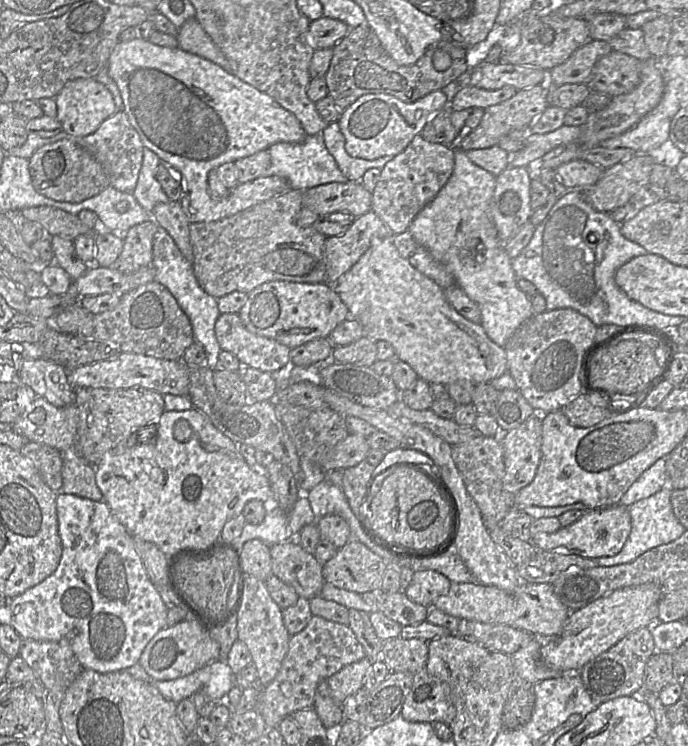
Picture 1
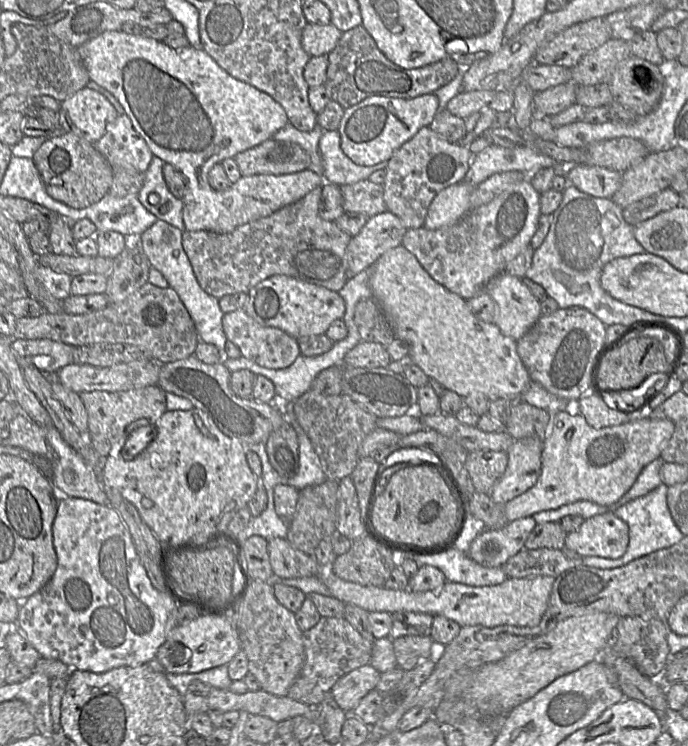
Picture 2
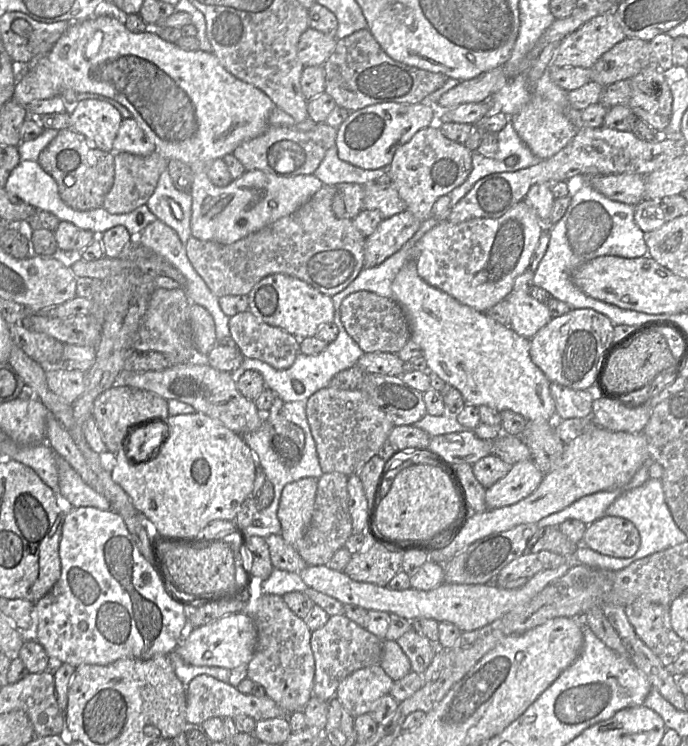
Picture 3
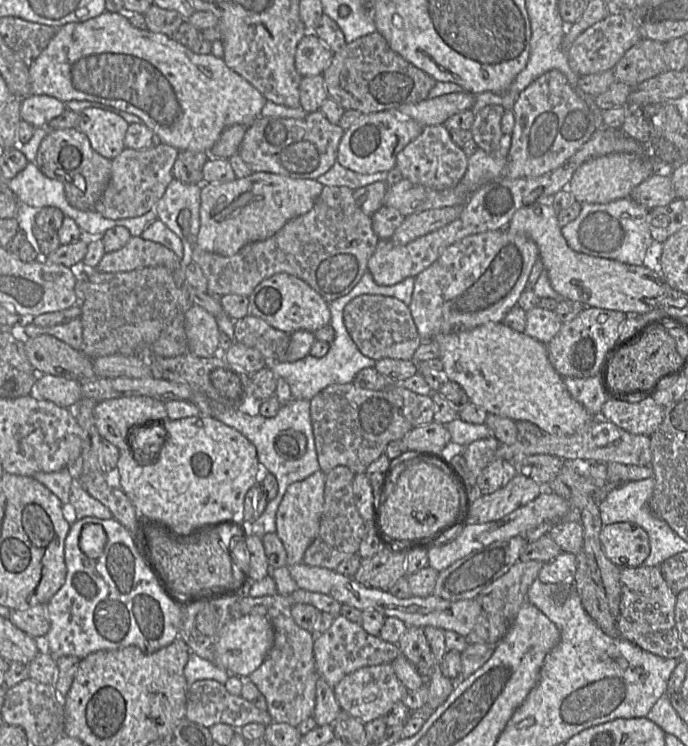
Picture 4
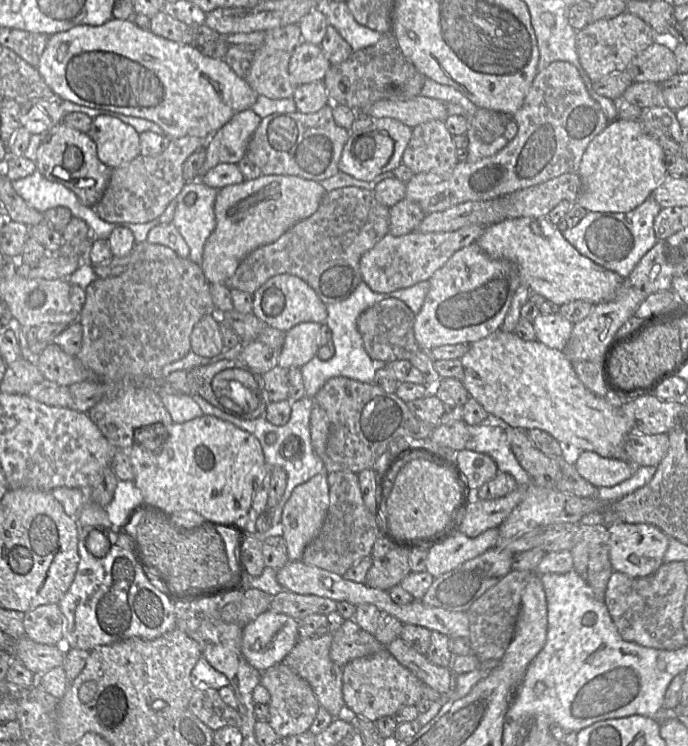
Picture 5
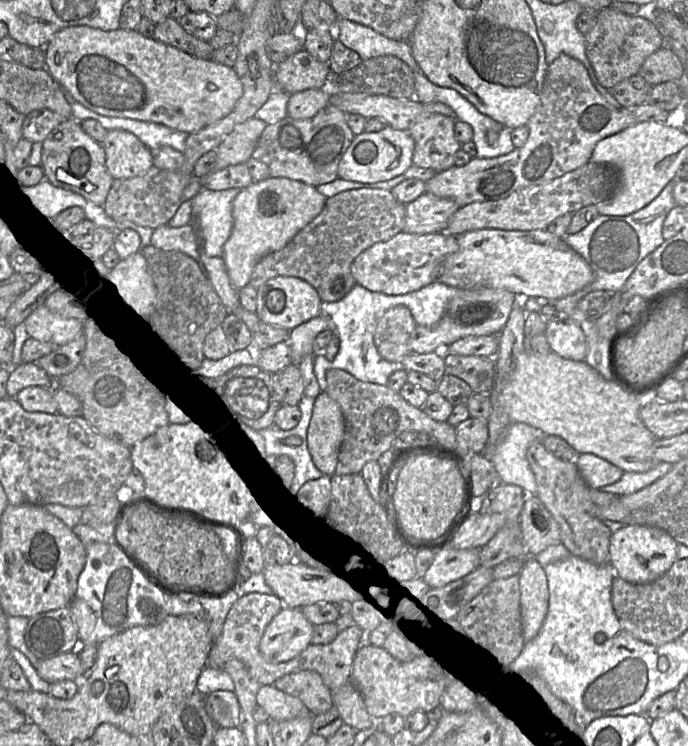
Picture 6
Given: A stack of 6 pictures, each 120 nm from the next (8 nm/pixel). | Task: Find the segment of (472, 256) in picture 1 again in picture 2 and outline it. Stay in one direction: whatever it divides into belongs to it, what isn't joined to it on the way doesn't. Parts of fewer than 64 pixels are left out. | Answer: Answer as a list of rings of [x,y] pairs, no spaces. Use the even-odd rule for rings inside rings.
[[[461,181],[440,191],[428,208],[423,227],[436,230],[464,217],[472,209],[470,196],[474,187]],[[507,272],[493,277],[484,287],[496,303],[496,319],[503,335],[518,342],[541,317],[539,300],[531,293],[521,278]]]

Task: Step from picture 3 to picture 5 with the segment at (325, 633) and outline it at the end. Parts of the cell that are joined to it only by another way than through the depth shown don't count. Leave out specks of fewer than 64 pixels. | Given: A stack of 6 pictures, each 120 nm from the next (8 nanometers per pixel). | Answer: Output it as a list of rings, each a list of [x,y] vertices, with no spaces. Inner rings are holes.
[[[346,619],[333,633],[330,658],[339,666],[349,661],[375,654],[385,648],[373,634],[363,630],[354,619]]]

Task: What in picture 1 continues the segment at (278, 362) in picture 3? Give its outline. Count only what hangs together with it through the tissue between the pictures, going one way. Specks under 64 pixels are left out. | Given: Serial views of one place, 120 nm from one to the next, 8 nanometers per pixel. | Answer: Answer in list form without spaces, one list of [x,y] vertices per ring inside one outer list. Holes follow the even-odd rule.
[[[238,313],[220,314],[215,334],[221,349],[234,354],[242,367],[273,373],[290,361],[291,348],[250,332]]]

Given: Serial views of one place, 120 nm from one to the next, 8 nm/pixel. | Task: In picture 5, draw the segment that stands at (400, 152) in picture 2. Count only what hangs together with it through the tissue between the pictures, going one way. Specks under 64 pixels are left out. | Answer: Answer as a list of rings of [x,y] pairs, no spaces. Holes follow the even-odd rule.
[[[433,120],[412,128],[411,139],[402,155],[401,163],[416,175],[450,174],[459,161],[457,147],[445,121]]]

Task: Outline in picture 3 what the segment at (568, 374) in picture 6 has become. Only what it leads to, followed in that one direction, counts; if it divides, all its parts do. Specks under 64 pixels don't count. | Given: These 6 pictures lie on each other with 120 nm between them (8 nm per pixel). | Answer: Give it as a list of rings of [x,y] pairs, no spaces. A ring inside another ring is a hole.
[[[414,260],[407,262],[399,270],[391,287],[393,299],[402,307],[408,319],[411,340],[422,349],[429,371],[459,390],[466,404],[476,407],[486,405],[499,412],[511,410],[527,421],[553,421],[556,408],[550,393],[551,382],[531,360],[530,339],[426,283],[418,275]]]

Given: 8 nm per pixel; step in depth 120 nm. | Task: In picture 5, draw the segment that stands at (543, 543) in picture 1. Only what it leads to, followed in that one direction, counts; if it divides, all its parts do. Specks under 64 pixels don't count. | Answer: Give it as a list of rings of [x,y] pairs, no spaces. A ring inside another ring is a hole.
[[[614,522],[609,527],[609,558],[612,569],[633,578],[654,573],[664,563],[663,557],[668,545],[669,537],[651,524]]]

